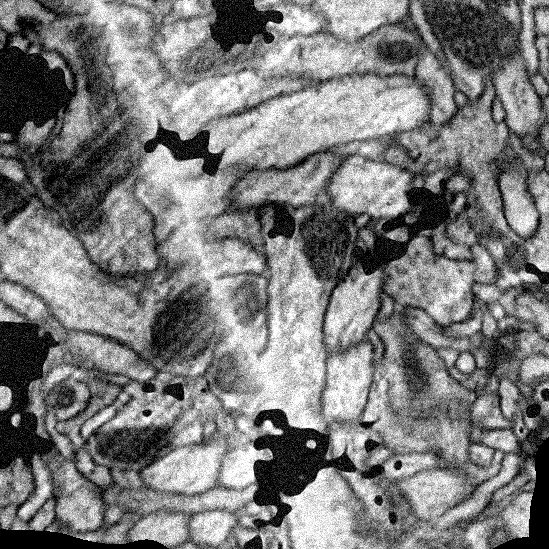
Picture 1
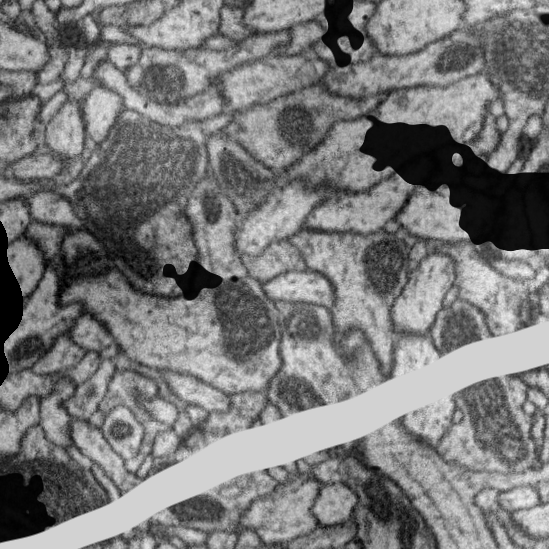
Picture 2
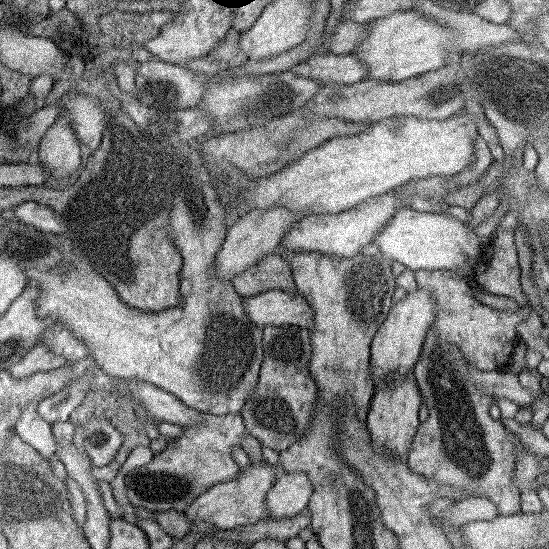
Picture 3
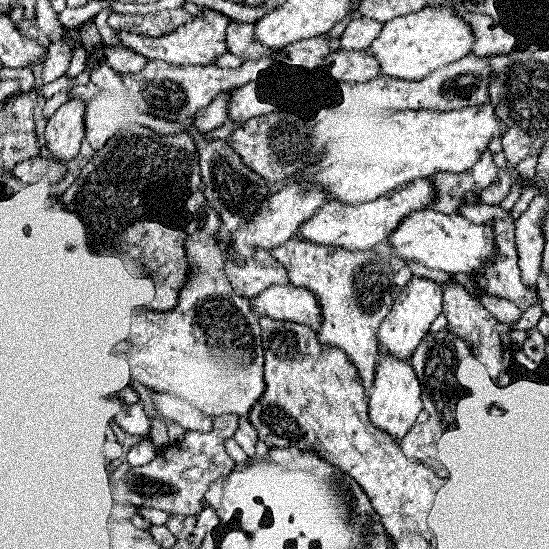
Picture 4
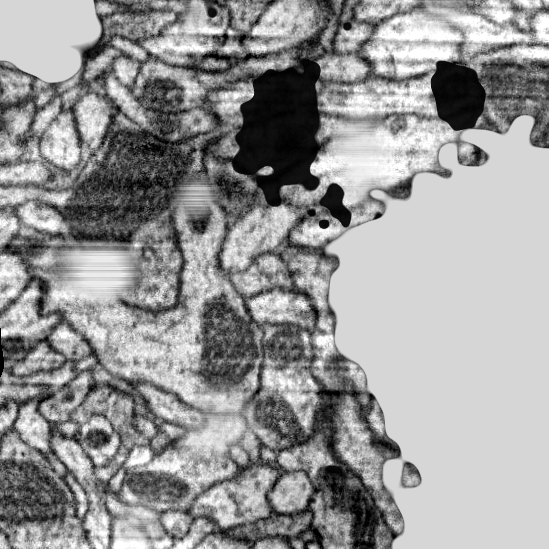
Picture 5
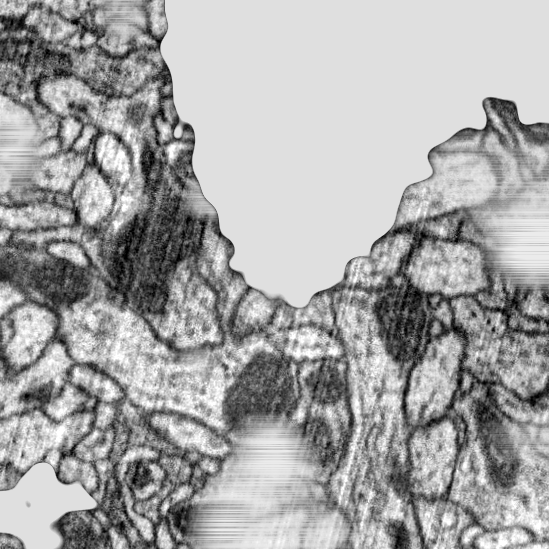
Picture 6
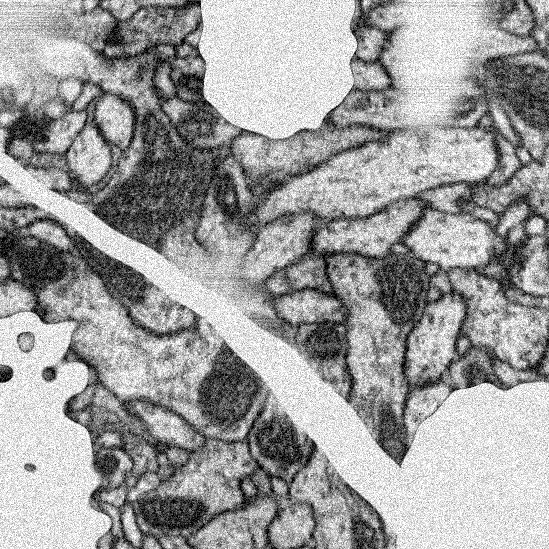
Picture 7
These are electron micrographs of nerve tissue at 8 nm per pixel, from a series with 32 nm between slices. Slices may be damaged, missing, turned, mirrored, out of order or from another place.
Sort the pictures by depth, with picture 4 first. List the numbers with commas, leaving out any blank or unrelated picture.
4, 2, 5, 3, 7, 6, 1

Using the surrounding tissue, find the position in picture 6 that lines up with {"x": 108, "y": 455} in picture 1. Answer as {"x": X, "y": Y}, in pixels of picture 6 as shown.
{"x": 188, "y": 532}

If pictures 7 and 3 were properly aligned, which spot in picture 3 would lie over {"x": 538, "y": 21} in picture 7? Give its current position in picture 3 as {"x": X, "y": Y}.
{"x": 513, "y": 10}

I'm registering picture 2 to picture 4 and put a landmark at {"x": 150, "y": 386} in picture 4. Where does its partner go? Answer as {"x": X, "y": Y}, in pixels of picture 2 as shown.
{"x": 169, "y": 370}

